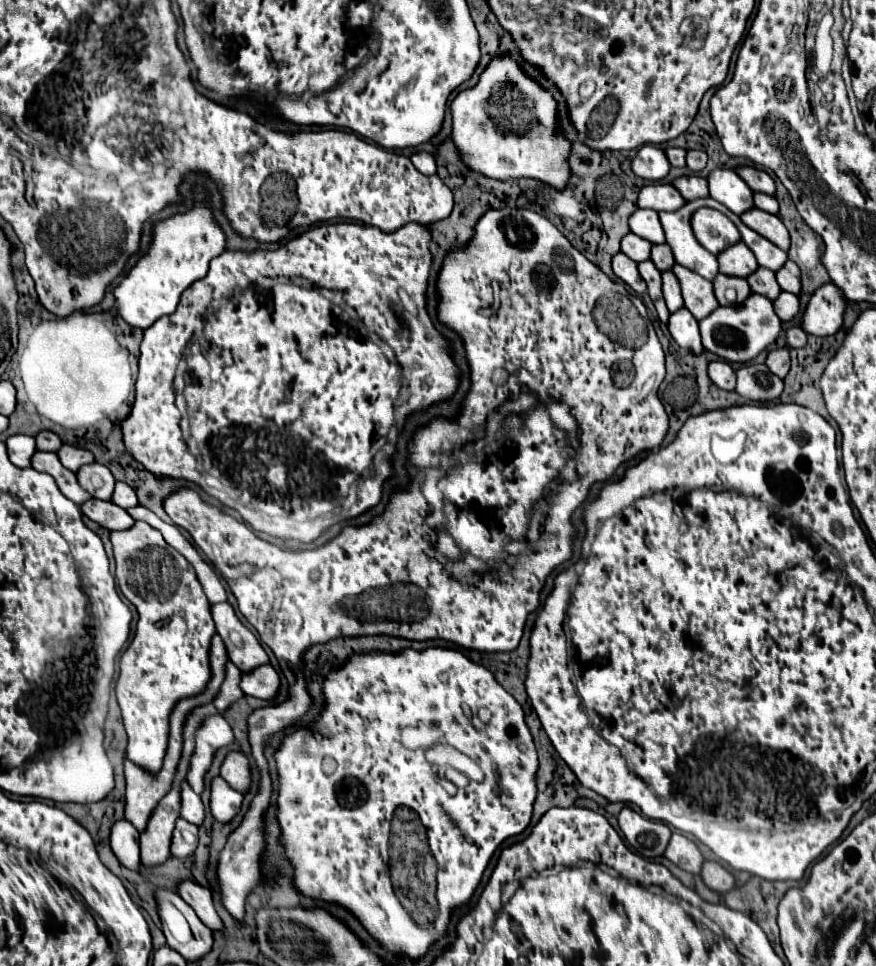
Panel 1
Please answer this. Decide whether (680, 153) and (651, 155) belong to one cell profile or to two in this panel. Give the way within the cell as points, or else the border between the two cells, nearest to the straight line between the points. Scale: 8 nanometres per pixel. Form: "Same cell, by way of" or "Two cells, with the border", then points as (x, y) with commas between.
Two cells, with the border (663, 147), (668, 158), (668, 161), (670, 162), (670, 165), (672, 167)

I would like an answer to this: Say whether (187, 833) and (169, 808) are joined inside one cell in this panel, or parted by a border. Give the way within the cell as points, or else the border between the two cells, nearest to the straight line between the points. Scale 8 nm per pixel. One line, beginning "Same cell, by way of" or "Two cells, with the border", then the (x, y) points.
Two cells, with the border (171, 856), (170, 845), (172, 833), (175, 829), (175, 822), (178, 821), (180, 817)

